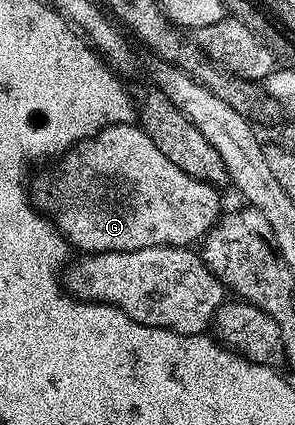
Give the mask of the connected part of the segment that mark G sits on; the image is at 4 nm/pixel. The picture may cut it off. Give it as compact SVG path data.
M137 123L108 125L94 137L78 141L60 158L65 177L57 177L50 185L32 190L38 210L44 211L74 250L91 253L126 253L156 245L192 246L217 224L222 216L221 197L214 186L184 173L151 143Z

